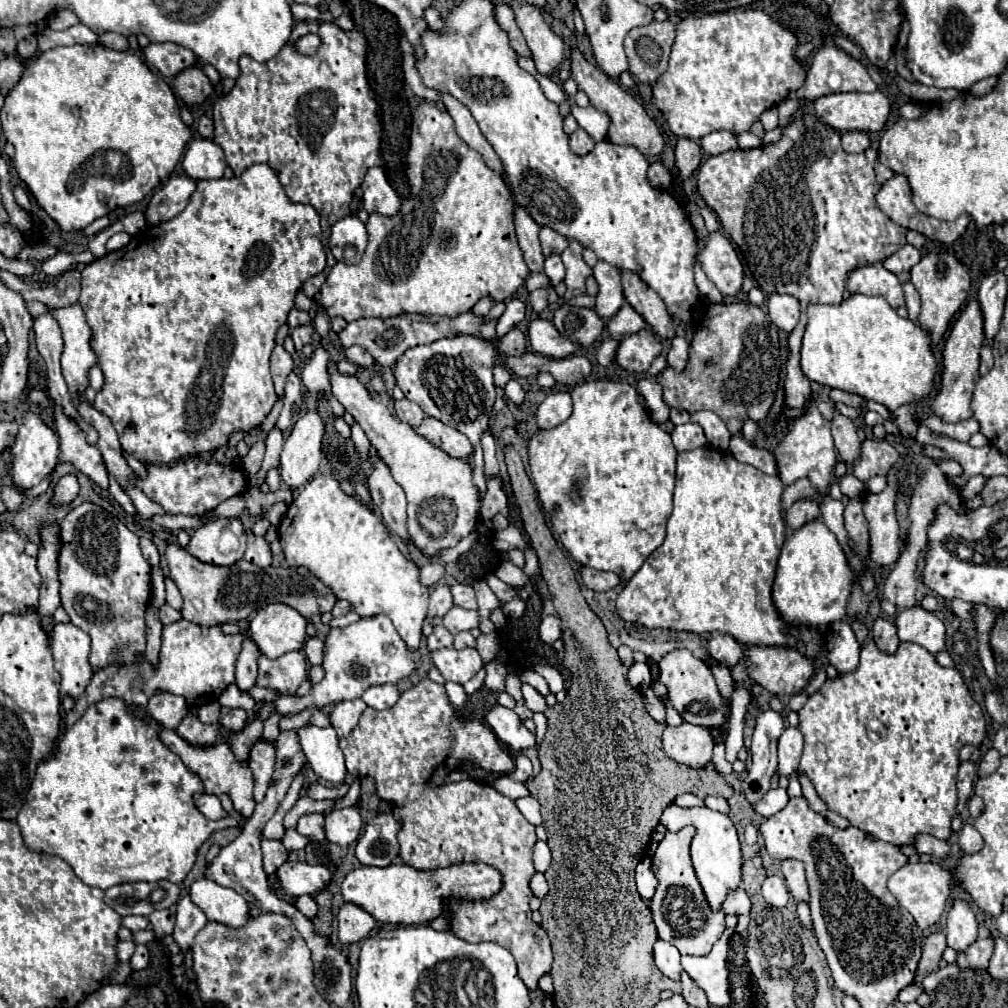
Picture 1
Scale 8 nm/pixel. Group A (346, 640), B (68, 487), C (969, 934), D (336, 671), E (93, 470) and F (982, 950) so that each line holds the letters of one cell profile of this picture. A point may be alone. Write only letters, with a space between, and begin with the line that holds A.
A D
B
C
E
F

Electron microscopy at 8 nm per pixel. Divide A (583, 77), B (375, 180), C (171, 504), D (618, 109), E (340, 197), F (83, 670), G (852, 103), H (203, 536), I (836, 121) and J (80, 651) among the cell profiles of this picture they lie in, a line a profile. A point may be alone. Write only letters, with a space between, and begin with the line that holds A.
A D
B
C
E
F J
G I
H

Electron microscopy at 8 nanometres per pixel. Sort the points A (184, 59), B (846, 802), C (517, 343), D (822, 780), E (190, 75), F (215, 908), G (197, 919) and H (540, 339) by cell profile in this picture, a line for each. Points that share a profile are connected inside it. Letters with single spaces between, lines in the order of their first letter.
A
B D
C
E
F
G
H

